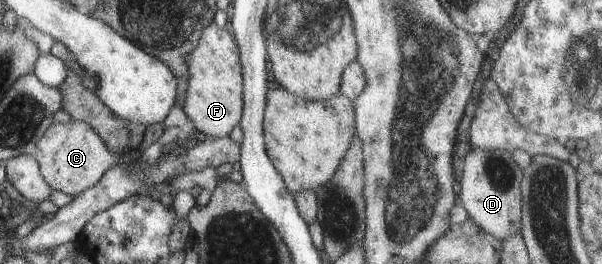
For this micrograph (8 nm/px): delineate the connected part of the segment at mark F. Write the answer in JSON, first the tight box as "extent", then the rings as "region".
{"extent":[182,23,244,138],"region":[[[213,23],[203,28],[199,44],[187,56],[187,76],[187,96],[182,105],[187,118],[199,132],[204,132],[207,138],[229,137],[233,128],[240,124],[244,106],[240,52],[229,27],[221,28]]]}

